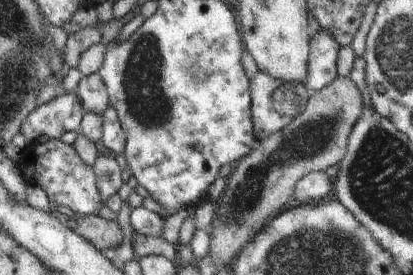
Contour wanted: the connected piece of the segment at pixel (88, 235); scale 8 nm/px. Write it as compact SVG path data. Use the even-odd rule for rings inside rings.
M74 214L74 232L82 240L91 242L100 252L103 249L117 247L123 241L123 232L117 221L106 220L102 216L89 216Z

